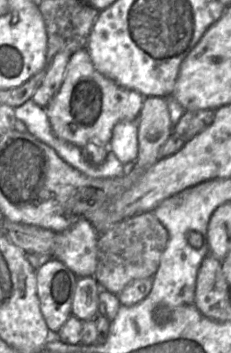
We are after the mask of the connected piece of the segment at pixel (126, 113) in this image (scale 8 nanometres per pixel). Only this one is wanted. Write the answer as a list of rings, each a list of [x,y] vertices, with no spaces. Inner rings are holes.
[[[84,48],[71,54],[60,90],[45,109],[58,138],[79,148],[89,142],[108,146],[114,126],[120,121],[135,121],[144,98],[140,92],[124,88],[100,73]]]

